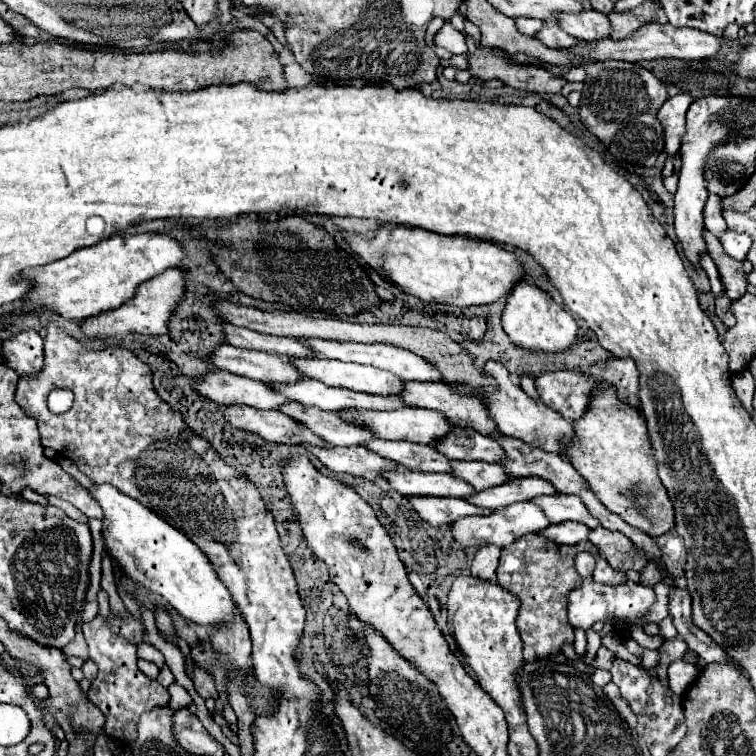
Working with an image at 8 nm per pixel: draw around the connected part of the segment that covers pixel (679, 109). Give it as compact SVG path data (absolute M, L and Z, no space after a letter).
M678 94L674 98L668 98L662 108L658 110L658 122L664 128L664 148L672 156L680 150L680 140L686 132L686 110L692 104L692 96Z

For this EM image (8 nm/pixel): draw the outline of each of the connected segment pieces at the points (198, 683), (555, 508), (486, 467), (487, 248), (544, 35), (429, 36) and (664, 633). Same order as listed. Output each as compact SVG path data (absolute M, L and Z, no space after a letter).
M194 664L192 672L188 672L188 676L192 678L194 682L194 688L196 692L202 696L202 698L218 698L218 690L216 690L216 684L214 684L214 678L200 666Z
M570 494L536 496L536 500L530 500L530 502L534 502L538 508L542 508L542 512L546 512L546 518L552 524L574 520L574 522L586 524L588 528L600 526L598 520L586 510L584 502L578 496L570 496Z
M454 460L454 476L466 480L476 490L486 490L498 484L504 484L512 478L508 478L500 464L488 464L488 462L462 462Z
M382 224L370 238L356 232L342 232L344 240L352 246L364 262L382 274L386 280L424 302L454 304L454 306L480 306L508 296L512 284L524 278L516 256L492 242L474 240L468 236L444 236L414 226Z
M544 24L542 32L538 32L538 36L534 36L538 40L542 40L542 44L548 44L550 48L570 48L578 44L578 38L566 34L558 24Z
M436 17L431 20L430 24L427 27L425 35L426 43L430 47L434 47L434 36L443 27L444 24L445 21L440 17Z
M669 615L659 623L659 635L664 641L675 639L677 630L672 622L672 617Z

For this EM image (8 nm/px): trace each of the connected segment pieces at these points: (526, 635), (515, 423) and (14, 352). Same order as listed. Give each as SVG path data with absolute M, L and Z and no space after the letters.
M530 534L516 540L512 546L502 550L500 566L496 570L498 580L496 584L510 590L514 596L520 598L520 614L518 614L518 632L524 644L530 644L534 652L540 658L546 658L550 654L560 654L560 646L564 642L574 642L574 628L570 626L566 618L566 596L572 588L578 588L582 584L582 578L578 576L574 568L574 558L578 552L590 552L596 560L592 578L594 582L618 586L626 582L624 572L618 572L606 564L606 560L598 554L598 548L590 544L588 540L578 542L574 546L558 546L542 536Z
M490 360L490 362L486 362L484 370L490 372L490 376L494 376L496 384L498 384L498 392L486 392L486 400L490 400L490 420L494 420L494 424L498 424L498 430L508 434L508 436L520 438L534 448L542 448L546 452L562 454L560 438L562 436L574 436L572 422L558 416L558 412L554 412L552 408L542 404L540 400L530 398L520 386L514 386L510 372L500 362Z
M34 330L22 332L2 344L6 366L18 372L20 378L36 376L44 366L44 340Z

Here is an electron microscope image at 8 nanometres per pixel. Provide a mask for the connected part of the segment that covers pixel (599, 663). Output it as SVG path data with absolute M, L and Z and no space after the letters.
M601 646L596 654L595 659L591 663L591 666L594 669L610 670L615 659L616 656L613 652Z

